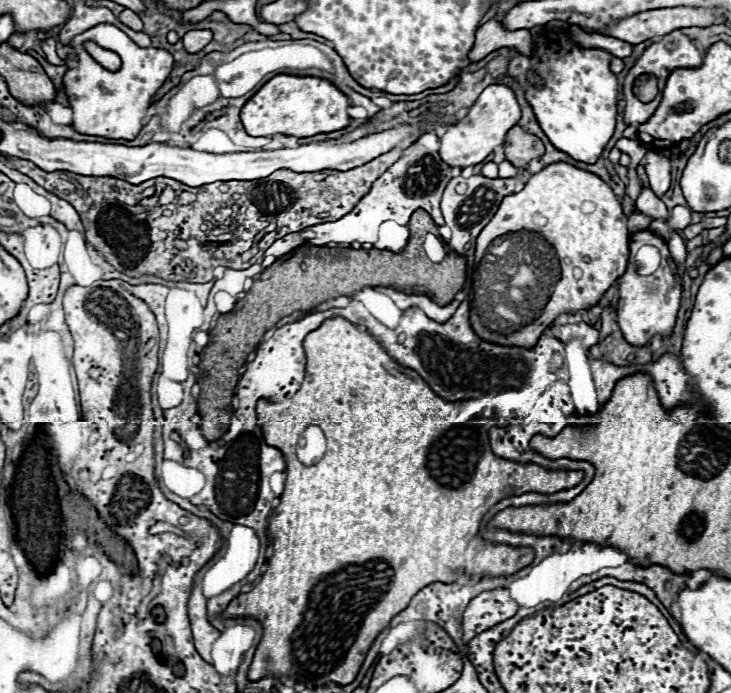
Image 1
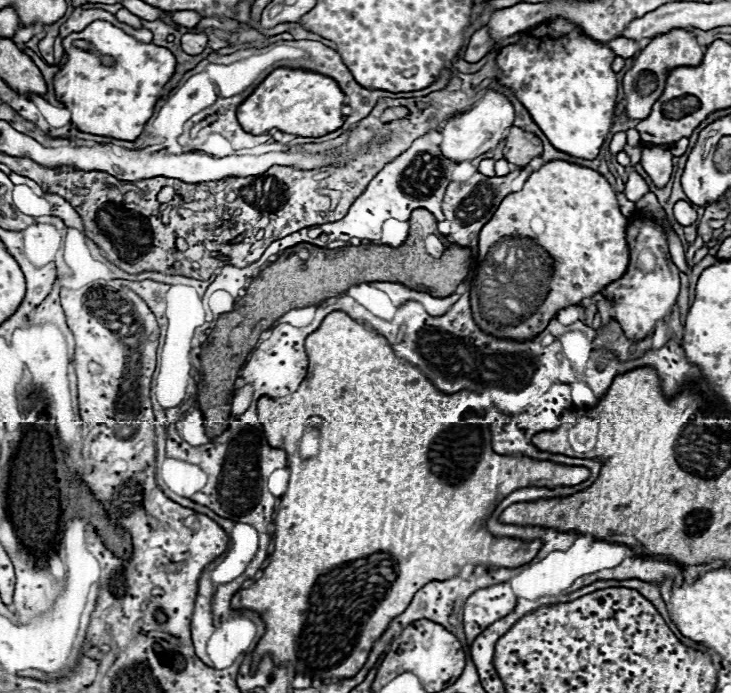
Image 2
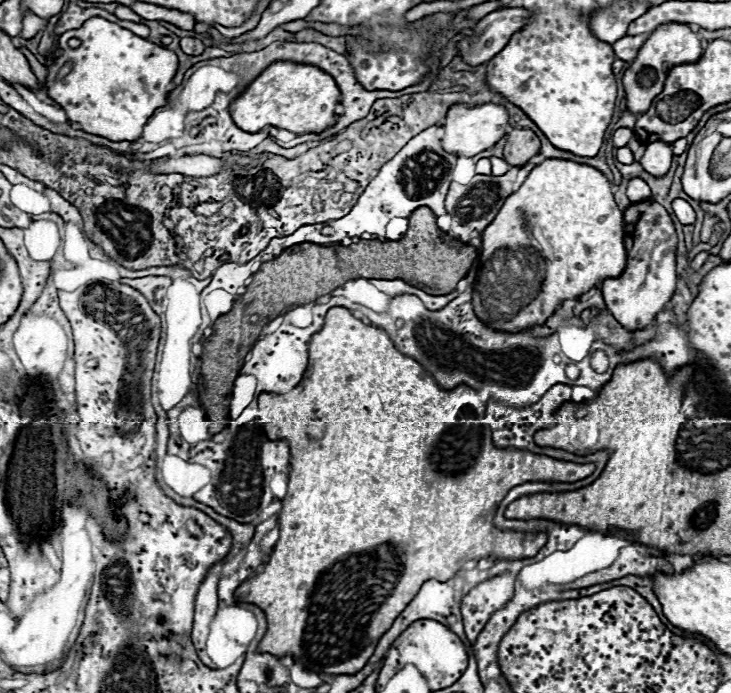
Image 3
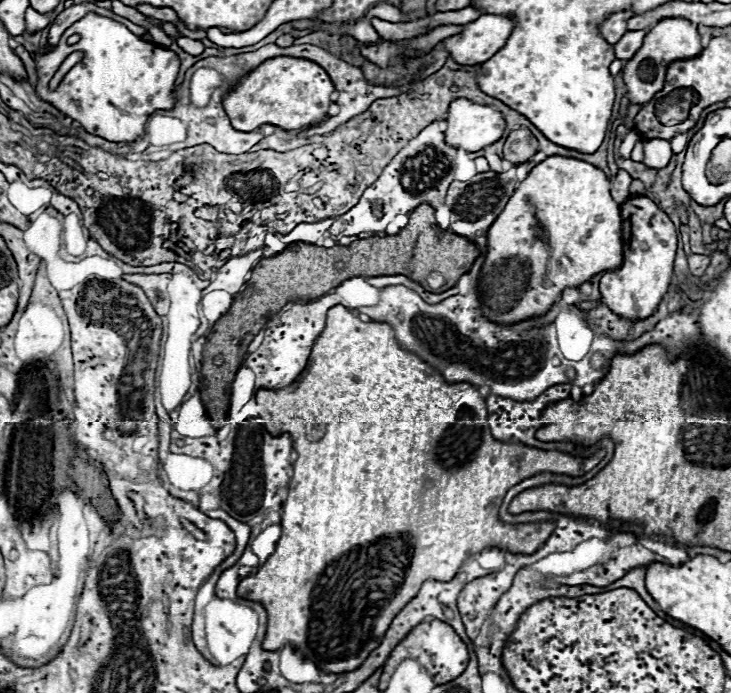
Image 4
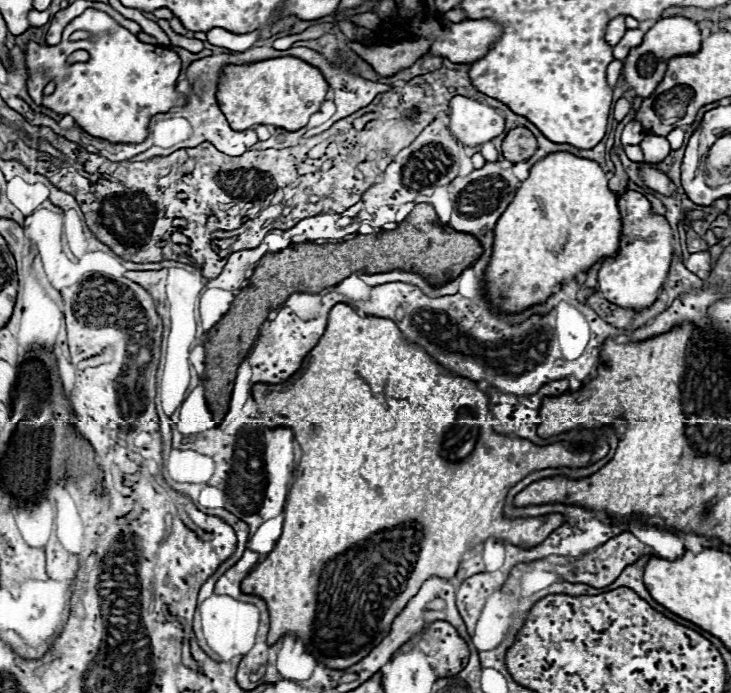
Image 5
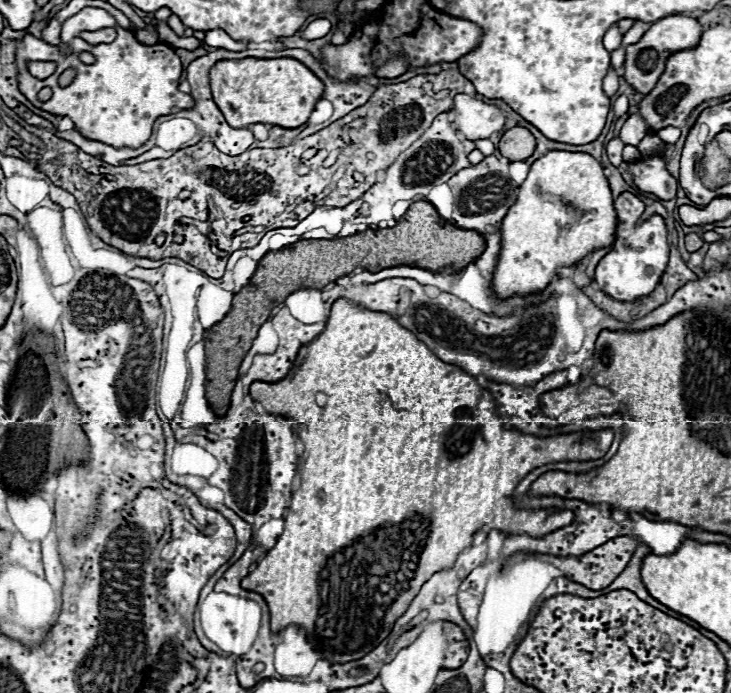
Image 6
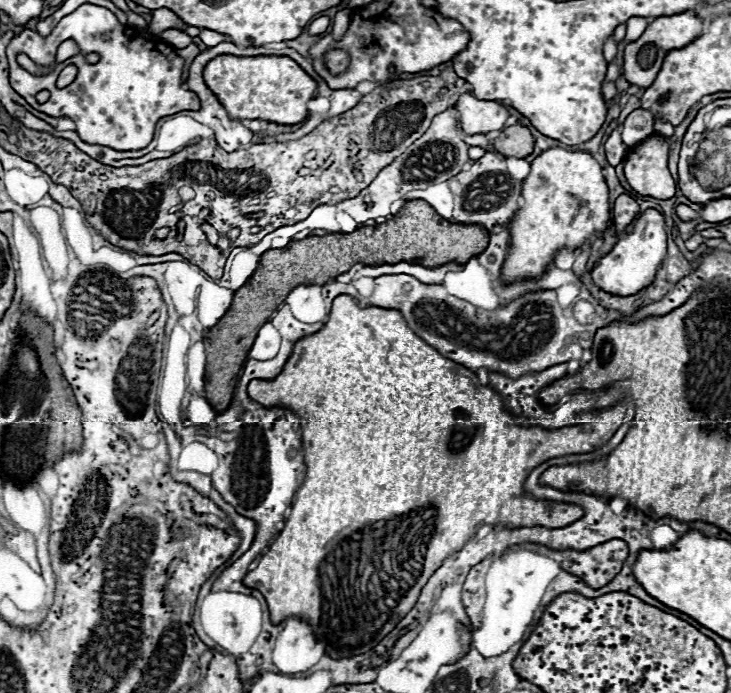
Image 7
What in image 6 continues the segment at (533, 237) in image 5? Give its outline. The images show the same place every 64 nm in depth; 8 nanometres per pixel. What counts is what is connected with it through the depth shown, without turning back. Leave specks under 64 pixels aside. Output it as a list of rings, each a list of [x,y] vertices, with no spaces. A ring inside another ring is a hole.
[[[552,150],[532,164],[528,178],[520,184],[518,200],[508,210],[500,226],[502,242],[500,242],[500,254],[492,276],[492,290],[496,298],[508,300],[512,296],[542,294],[544,288],[560,274],[560,268],[576,266],[592,252],[614,244],[618,214],[614,208],[608,180],[602,170],[604,168],[600,166],[600,162],[594,160],[592,156],[564,152],[564,150]]]

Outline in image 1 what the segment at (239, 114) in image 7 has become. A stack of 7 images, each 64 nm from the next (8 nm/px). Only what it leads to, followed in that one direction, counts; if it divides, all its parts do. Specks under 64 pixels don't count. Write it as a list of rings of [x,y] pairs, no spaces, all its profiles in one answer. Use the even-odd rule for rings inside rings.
[[[278,74],[270,78],[242,108],[240,118],[250,136],[274,136],[286,134],[296,138],[308,138],[324,132],[336,132],[346,128],[352,118],[348,116],[350,100],[334,84],[314,76],[290,76]]]

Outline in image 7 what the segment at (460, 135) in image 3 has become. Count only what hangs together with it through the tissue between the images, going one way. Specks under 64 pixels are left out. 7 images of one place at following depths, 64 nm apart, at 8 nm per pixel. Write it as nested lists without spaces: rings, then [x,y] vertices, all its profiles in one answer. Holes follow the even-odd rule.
[[[462,94],[456,102],[460,112],[460,126],[468,136],[502,130],[508,110],[494,100],[476,100],[474,94]]]

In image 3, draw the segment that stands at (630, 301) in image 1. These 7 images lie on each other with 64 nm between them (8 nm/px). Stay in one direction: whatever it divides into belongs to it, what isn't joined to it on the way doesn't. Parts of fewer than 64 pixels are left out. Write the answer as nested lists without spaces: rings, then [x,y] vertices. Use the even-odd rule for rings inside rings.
[[[664,208],[658,210],[658,240],[650,244],[650,236],[636,236],[632,238],[632,232],[624,238],[624,245],[628,252],[628,264],[620,278],[608,278],[602,282],[602,294],[606,300],[606,308],[612,312],[612,316],[622,322],[630,332],[642,330],[654,322],[654,318],[670,304],[674,292],[676,292],[676,232],[672,226],[672,220]]]

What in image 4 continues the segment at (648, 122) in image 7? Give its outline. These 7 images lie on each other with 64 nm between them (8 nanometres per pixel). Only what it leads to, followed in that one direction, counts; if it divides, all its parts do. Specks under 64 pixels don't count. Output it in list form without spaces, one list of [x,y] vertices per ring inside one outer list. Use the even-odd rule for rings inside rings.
[[[632,128],[630,134],[628,134],[628,136],[622,140],[622,144],[620,144],[620,158],[630,158],[636,140],[638,140],[638,134],[636,134],[636,130]]]

